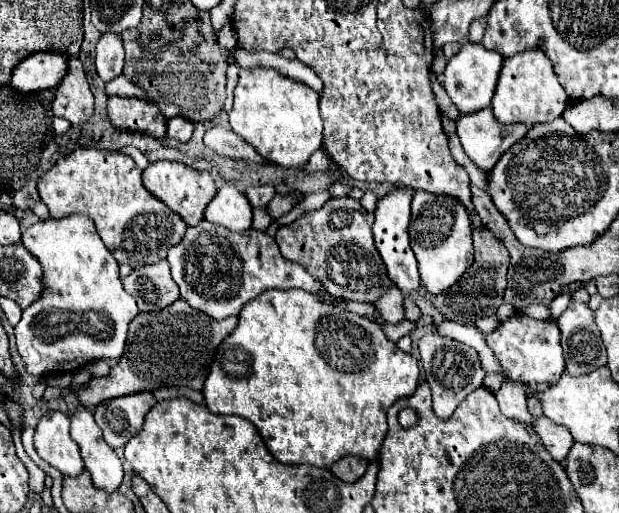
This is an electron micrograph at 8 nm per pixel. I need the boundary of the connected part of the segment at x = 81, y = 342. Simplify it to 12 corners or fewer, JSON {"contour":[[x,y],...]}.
{"contour":[[84,214],[22,244],[44,294],[16,344],[30,374],[118,360],[138,314]]}

